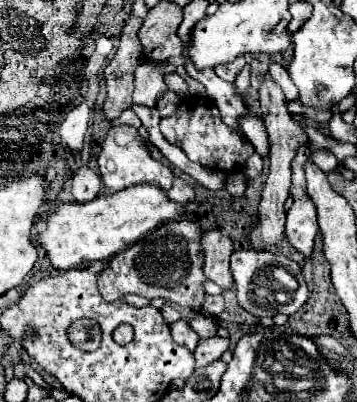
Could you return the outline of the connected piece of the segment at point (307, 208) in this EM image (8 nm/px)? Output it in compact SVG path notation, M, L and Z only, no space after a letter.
M299 158L293 160L293 186L291 186L293 206L287 210L285 234L297 252L311 258L315 236L319 232L317 210L315 210L315 204L305 190L305 178L301 176L301 164L297 164L297 162L301 162L301 160Z

